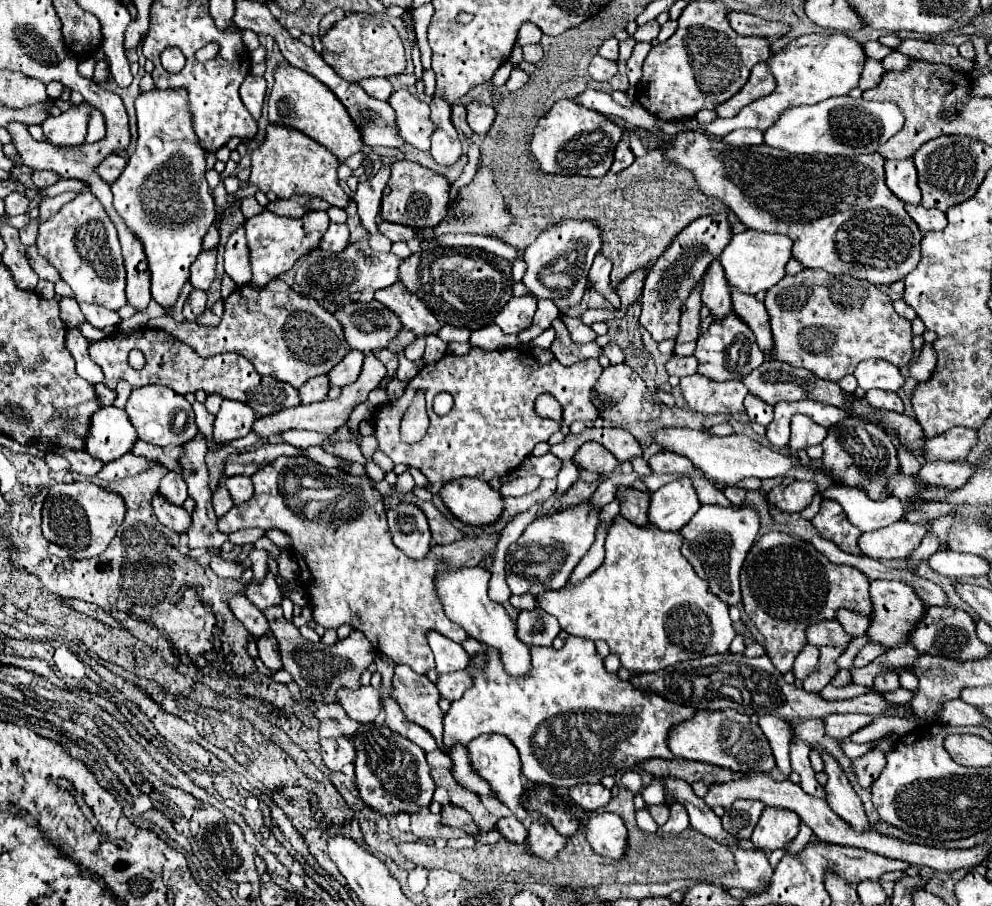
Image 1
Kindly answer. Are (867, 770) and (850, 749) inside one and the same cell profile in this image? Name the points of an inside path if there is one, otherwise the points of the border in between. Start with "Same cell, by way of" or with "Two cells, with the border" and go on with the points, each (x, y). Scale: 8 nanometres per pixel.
Two cells, with the border (853, 760), (857, 759), (857, 757), (861, 757), (861, 755), (865, 755), (865, 753), (868, 753), (869, 751), (872, 751), (875, 747)

